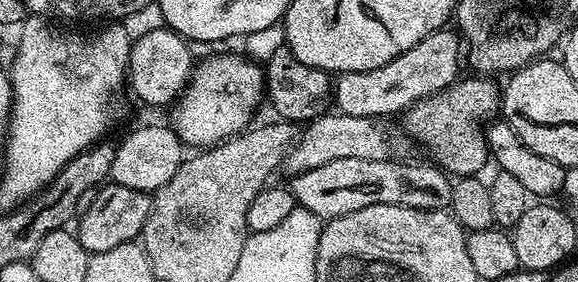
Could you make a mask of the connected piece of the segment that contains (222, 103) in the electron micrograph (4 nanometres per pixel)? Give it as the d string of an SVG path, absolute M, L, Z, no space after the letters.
M246 55L210 57L193 66L190 80L173 106L172 128L183 146L213 147L237 137L251 124L258 104L264 101L264 69Z

